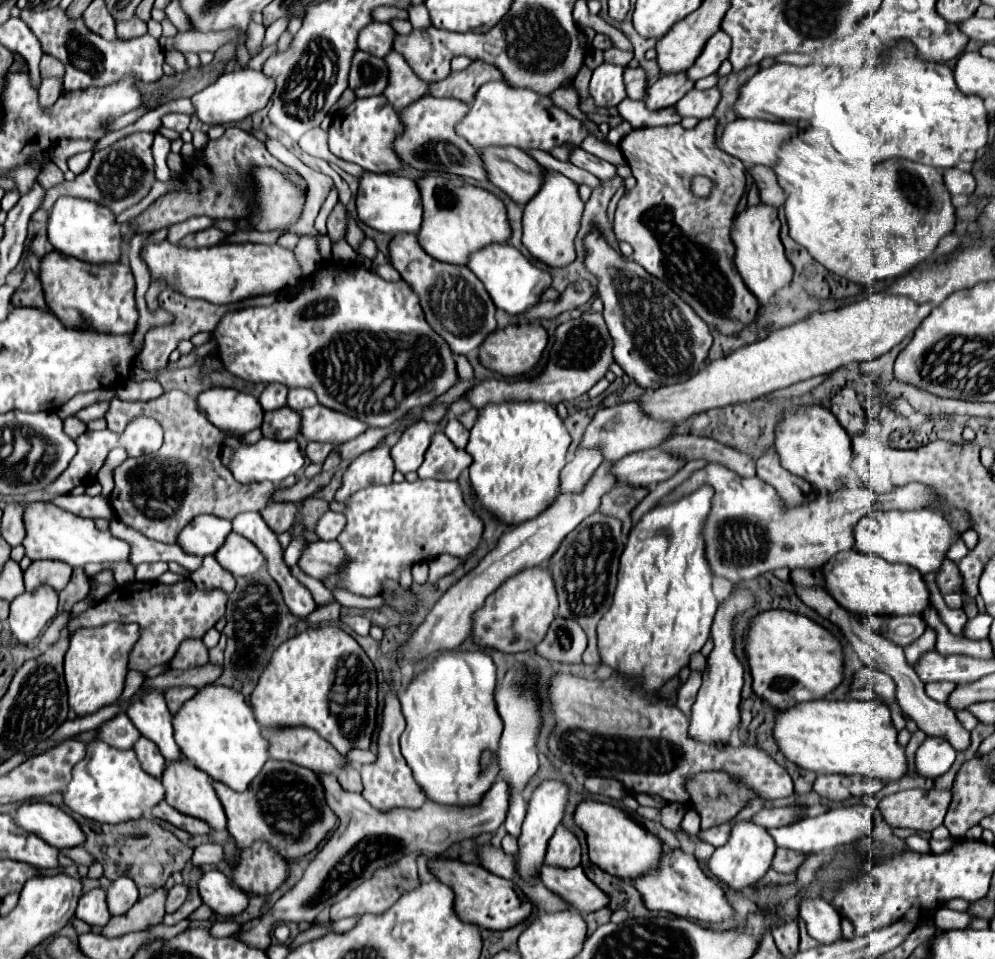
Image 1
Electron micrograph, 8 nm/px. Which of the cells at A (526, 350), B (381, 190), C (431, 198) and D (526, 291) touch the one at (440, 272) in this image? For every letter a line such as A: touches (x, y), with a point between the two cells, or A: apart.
A: touches (485, 338)
B: touches (406, 232)
C: touches (434, 257)
D: touches (482, 284)

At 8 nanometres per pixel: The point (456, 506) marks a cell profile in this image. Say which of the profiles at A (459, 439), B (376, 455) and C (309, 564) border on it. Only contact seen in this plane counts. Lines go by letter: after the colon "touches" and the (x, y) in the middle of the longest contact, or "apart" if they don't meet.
A: apart
B: touches (367, 487)
C: touches (344, 563)

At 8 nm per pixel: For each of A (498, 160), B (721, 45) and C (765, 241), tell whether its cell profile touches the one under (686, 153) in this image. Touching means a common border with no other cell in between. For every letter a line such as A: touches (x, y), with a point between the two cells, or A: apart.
A: apart
B: apart
C: touches (735, 264)

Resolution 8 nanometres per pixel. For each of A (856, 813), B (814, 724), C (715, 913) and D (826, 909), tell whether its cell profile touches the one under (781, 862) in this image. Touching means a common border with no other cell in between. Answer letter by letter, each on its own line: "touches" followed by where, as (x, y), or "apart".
A: touches (793, 849)
B: apart
C: apart
D: apart

